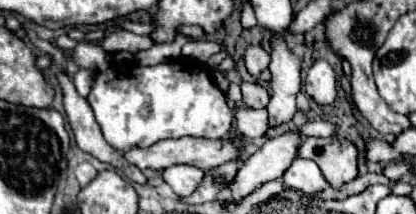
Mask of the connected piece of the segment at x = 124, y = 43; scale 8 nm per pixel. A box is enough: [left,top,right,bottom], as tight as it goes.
[101,31,153,55]

